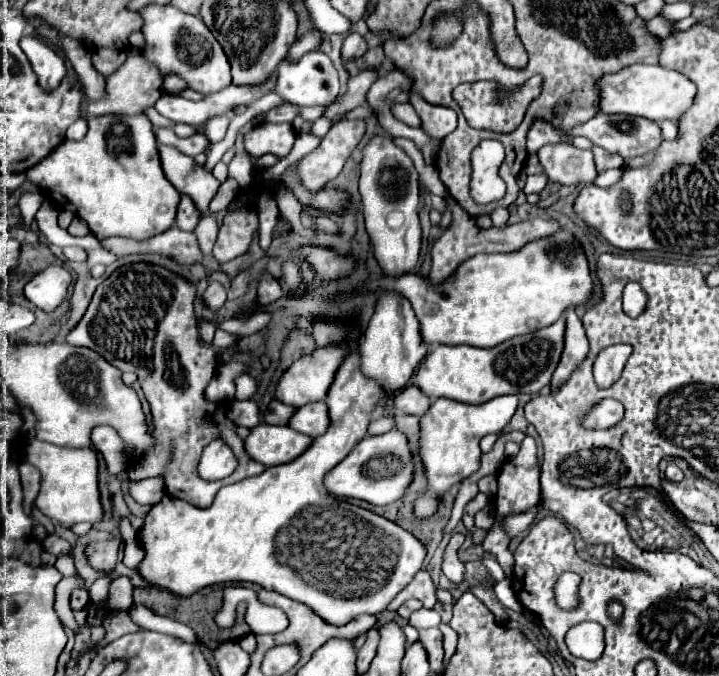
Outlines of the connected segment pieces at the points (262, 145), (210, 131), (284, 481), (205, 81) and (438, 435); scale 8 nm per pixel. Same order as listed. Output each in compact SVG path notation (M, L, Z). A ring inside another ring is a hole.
M258 124L252 132L244 136L244 148L252 156L262 156L266 152L284 158L296 140L296 132L290 124Z
M221 116L210 120L203 131L203 135L212 143L217 143L224 139L229 126L229 117Z
M312 316L310 322L316 348L342 346L346 350L346 356L336 370L334 382L324 400L328 404L330 416L326 434L314 438L310 448L292 462L270 466L254 478L246 478L232 486L220 488L210 508L196 508L188 502L164 494L162 500L152 506L150 516L146 516L146 522L138 532L142 548L146 550L146 558L138 570L146 582L158 584L180 596L190 596L192 592L218 582L256 582L266 590L272 588L282 596L306 604L328 624L342 626L348 624L354 616L376 612L374 608L386 608L392 596L396 596L422 568L426 548L420 540L370 510L332 498L322 484L324 474L332 470L340 460L344 460L348 452L366 436L372 412L382 400L382 384L370 380L360 370L360 326L356 316Z
M148 4L138 14L142 16L142 34L146 40L142 56L162 72L162 78L170 74L180 76L188 88L200 94L210 94L230 84L230 62L200 16L178 12L172 4Z
M496 396L492 400L488 400L486 404L480 406L468 406L456 400L448 400L448 398L438 398L430 404L428 412L424 416L420 416L420 440L418 440L418 450L420 450L420 458L424 462L424 470L426 470L426 480L428 486L426 490L414 500L414 516L418 520L430 520L436 510L438 510L438 502L444 496L444 492L448 492L454 484L459 480L464 480L472 475L478 466L480 466L480 438L486 434L498 434L512 418L512 414L516 412L518 406L518 396Z

